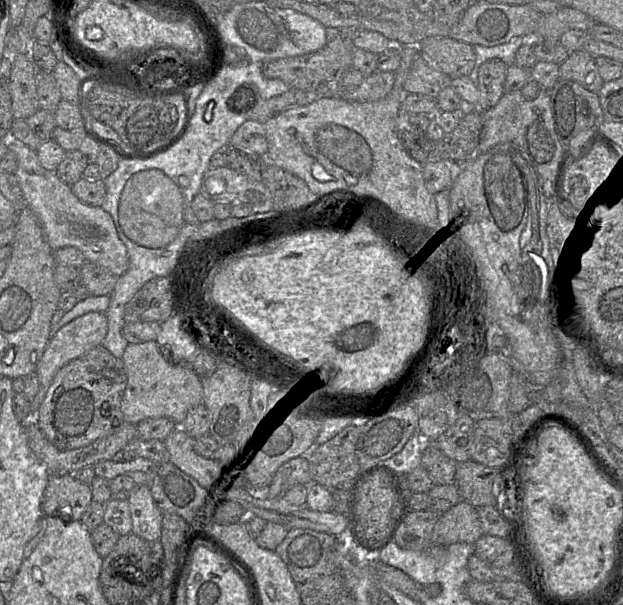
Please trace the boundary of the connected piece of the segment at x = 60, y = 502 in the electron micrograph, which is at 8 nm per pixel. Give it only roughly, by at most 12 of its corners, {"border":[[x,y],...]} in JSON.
{"border":[[70,474],[51,475],[42,497],[49,516],[80,521],[91,487]]}

